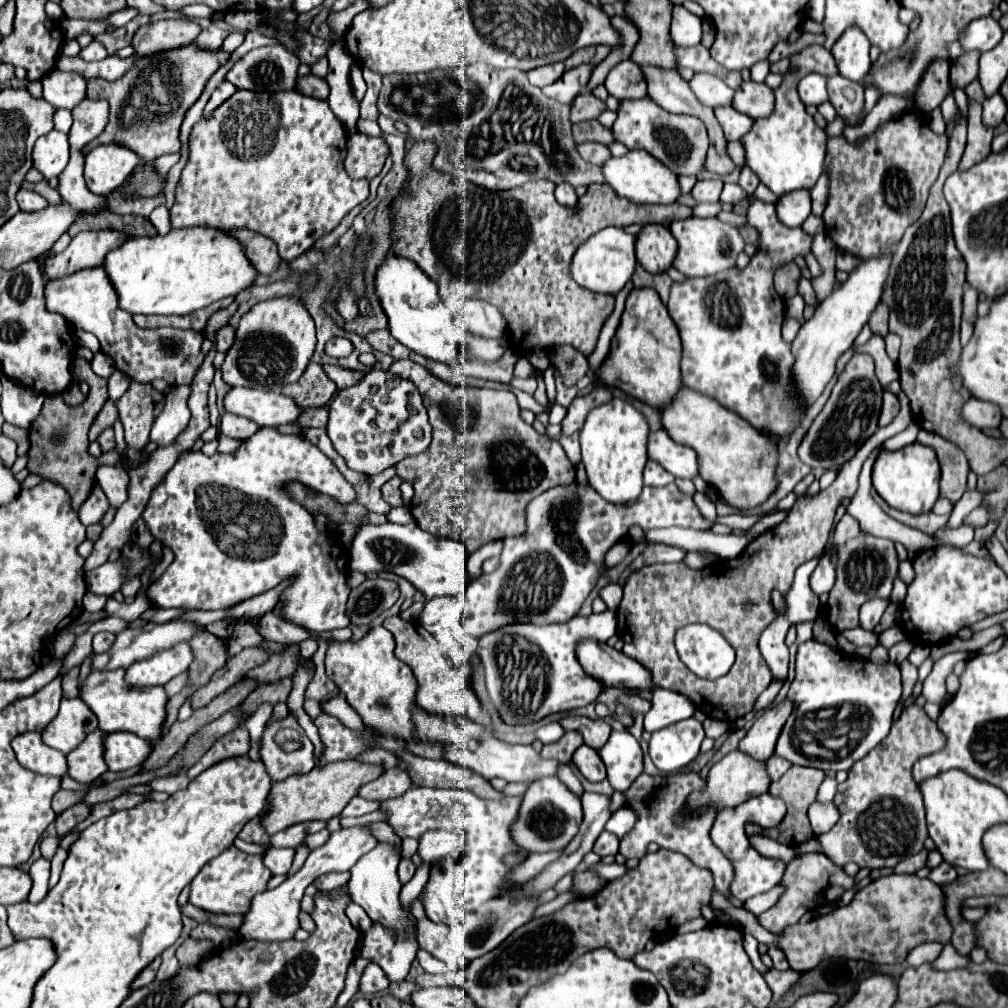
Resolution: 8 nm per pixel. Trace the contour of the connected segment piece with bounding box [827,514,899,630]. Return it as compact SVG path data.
M845 514L839 524L835 526L833 540L839 550L839 566L837 566L837 582L829 592L829 610L827 622L837 630L859 628L859 608L869 598L889 598L893 588L893 578L897 574L897 554L891 540L875 538L875 536L861 536L859 522Z

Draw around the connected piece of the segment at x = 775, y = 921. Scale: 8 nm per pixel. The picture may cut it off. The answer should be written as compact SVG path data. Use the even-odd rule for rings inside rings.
M799 854L787 864L783 884L787 886L787 892L779 898L779 902L773 908L759 914L759 924L763 924L775 936L781 936L787 926L799 922L799 918L805 912L813 912L821 906L835 904L843 896L843 892L855 888L855 878L849 876L843 868L839 868L835 862L831 862L825 854Z

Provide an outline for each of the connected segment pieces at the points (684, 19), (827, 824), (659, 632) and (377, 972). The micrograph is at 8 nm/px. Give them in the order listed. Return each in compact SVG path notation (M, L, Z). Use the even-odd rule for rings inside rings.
M673 6L673 20L671 20L671 36L679 46L693 46L701 42L701 28L703 20L683 6Z
M813 802L809 806L809 820L811 820L815 836L819 836L833 828L833 824L839 820L839 810L837 810L835 802L829 802L829 804Z
M903 392L899 394L899 402L901 410L897 418L889 426L879 428L859 448L859 452L839 470L837 480L827 490L819 492L819 496L805 496L797 500L789 510L789 516L779 526L757 536L739 558L719 560L703 570L689 570L683 562L651 564L629 576L623 588L623 600L617 608L617 636L625 642L623 654L635 658L655 674L657 688L679 692L687 696L697 710L725 722L733 722L753 710L755 700L773 680L771 670L757 648L761 630L775 616L771 606L771 590L785 592L793 582L797 566L823 552L837 506L843 502L843 498L851 498L851 494L857 490L857 478L863 462L879 444L909 426L913 416L909 400ZM693 622L707 622L733 644L737 660L725 676L717 680L697 678L695 674L689 674L687 666L675 656L675 630Z
M369 964L363 972L363 978L360 979L359 992L363 994L373 994L379 990L385 990L389 986L389 980L385 972L381 970L379 964Z

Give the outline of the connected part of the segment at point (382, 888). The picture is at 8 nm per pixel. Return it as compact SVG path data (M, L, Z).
M379 842L371 852L361 856L357 864L351 868L351 880L347 884L351 900L359 904L361 908L367 910L373 922L381 922L385 926L393 928L409 928L411 922L407 918L407 912L401 910L399 904L399 892L401 892L401 882L397 878L397 866L401 860L401 846L399 844L389 844L389 842Z

